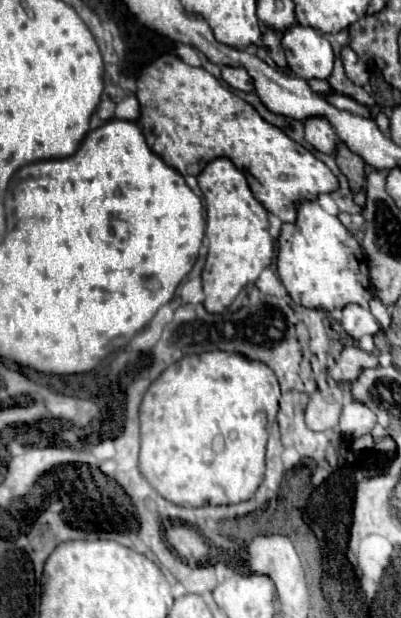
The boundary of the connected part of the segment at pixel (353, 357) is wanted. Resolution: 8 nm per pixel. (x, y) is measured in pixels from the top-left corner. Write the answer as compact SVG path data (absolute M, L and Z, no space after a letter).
M344 348L340 362L334 364L334 368L330 368L330 376L338 382L354 382L356 376L370 366L372 356L366 354L360 348Z

